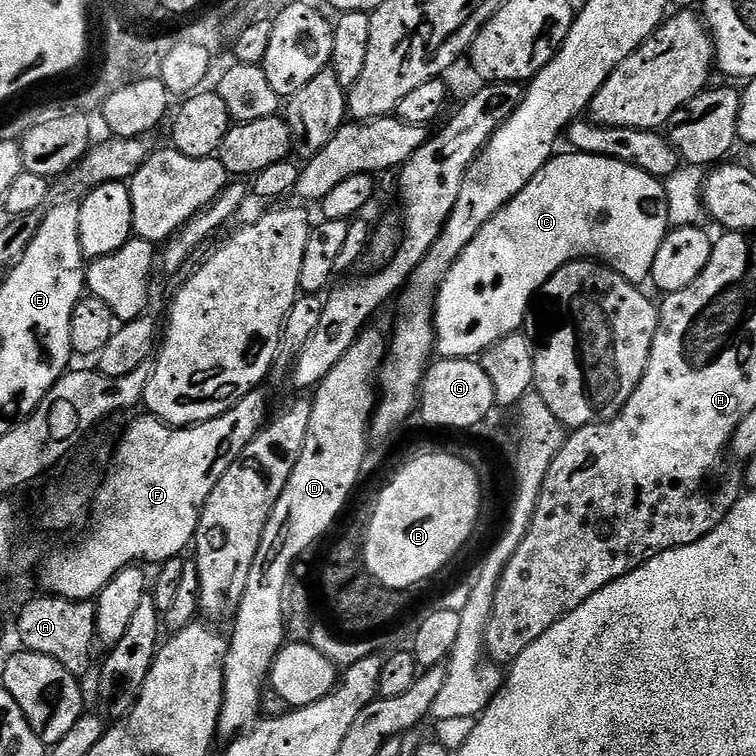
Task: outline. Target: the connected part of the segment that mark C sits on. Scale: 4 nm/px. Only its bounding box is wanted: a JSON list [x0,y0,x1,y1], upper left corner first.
[434,150,670,360]

